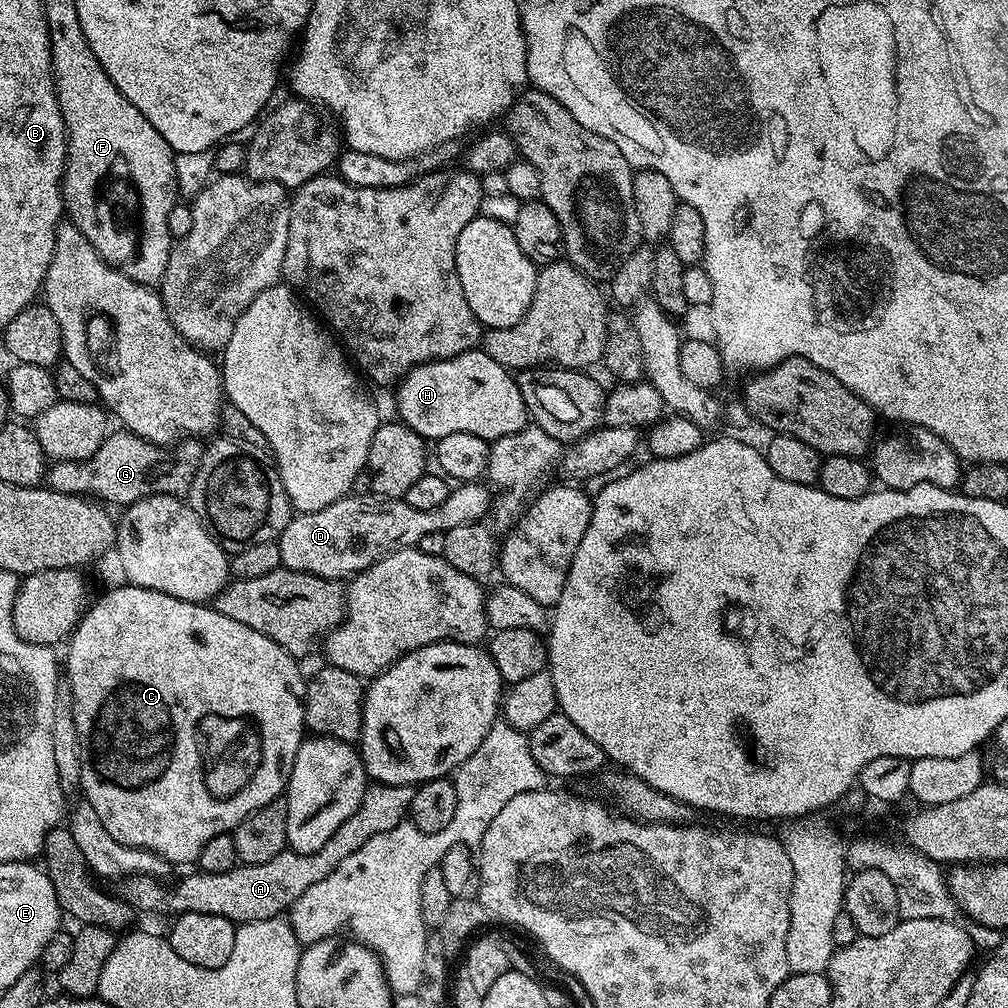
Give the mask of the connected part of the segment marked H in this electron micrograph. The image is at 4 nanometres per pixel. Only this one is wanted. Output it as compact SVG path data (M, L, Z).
M483 350L409 369L396 390L395 415L428 442L446 438L446 434L478 434L491 442L522 430L530 420L515 375Z

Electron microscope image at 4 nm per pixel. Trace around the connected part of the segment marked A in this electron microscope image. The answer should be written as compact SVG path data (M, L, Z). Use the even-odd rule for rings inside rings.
M369 783L364 790L364 797L354 814L334 830L334 834L318 850L313 852L294 852L285 850L274 854L270 862L237 866L226 874L210 874L193 870L184 876L173 888L164 892L163 879L155 876L126 876L115 885L115 895L120 896L137 913L160 912L165 908L171 914L197 912L198 914L218 914L237 925L246 924L250 920L265 920L271 916L287 913L292 904L314 882L322 882L326 874L330 874L358 846L370 842L374 834L386 834L386 830L394 830L394 826L405 823L409 815L416 788L411 784L377 784Z

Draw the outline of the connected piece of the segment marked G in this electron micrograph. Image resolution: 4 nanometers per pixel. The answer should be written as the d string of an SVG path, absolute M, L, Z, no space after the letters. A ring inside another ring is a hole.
M127 430L109 431L98 450L86 461L57 460L47 469L46 484L62 494L81 496L93 492L105 505L127 506L147 496L183 497L192 484L204 453L196 438L181 440L175 446L161 446L143 440Z

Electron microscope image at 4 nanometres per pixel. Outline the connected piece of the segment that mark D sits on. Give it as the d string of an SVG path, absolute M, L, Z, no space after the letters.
M484 482L461 483L453 487L446 502L434 506L434 510L414 510L414 506L402 498L349 494L338 502L330 502L330 506L322 510L293 515L278 538L280 563L302 574L343 581L366 570L390 552L417 547L425 534L445 533L454 530L454 526L483 521L494 504L494 496L492 500L487 487L489 485Z

